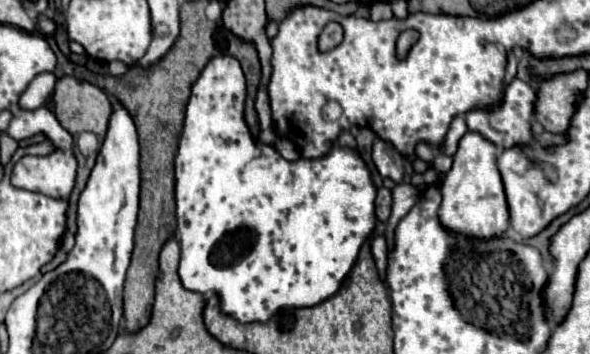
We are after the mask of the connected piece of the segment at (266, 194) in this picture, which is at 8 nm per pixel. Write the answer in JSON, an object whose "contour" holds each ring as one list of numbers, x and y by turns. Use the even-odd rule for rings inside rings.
{"contour":[[216,56,208,62,196,84,192,86,192,96,186,108,186,120,184,120,184,130,182,138,178,143,178,150,174,159,175,175,175,203,176,203,176,234,180,238,180,280,186,290,192,292,216,292,222,302,222,312,230,314,238,322,266,322,272,314,276,314,280,308,302,308,302,306,314,306,320,304,322,300,330,298,332,294,338,292,344,276,352,270,358,252,370,232,376,226,376,216,374,216,374,200,376,200,377,188,372,184,370,170,366,162,360,158,360,154,352,148,338,146,336,142,332,144,330,152,324,154,322,158,304,158,300,156,298,160,290,162,278,154,274,146,262,144,254,140,254,136,248,130,248,124,244,120,244,104,246,104,246,78,242,72,240,62,232,56]]}

